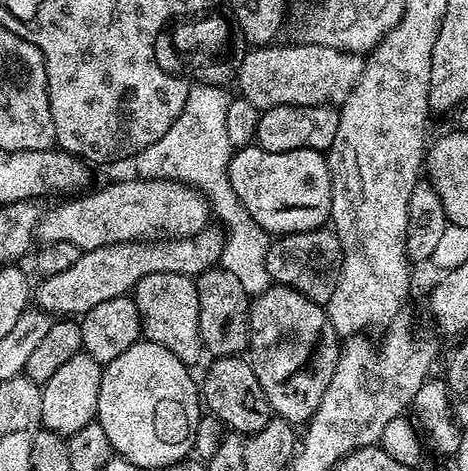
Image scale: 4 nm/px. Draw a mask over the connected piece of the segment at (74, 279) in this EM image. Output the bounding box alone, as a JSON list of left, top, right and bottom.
[33,225,227,317]

